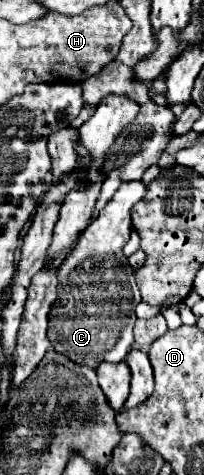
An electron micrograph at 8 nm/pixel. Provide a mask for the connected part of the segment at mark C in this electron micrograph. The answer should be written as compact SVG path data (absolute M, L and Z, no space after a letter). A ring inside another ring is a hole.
M127 182L123 184L111 202L99 212L99 216L87 226L87 230L79 236L75 250L65 258L65 262L57 268L59 290L69 290L67 308L63 302L53 304L49 314L47 338L51 346L67 354L73 362L87 364L95 368L101 362L123 362L133 344L133 324L137 320L135 306L141 302L139 286L135 282L135 272L123 256L123 246L129 240L131 228L131 208L135 202L143 200L145 184L143 182Z

